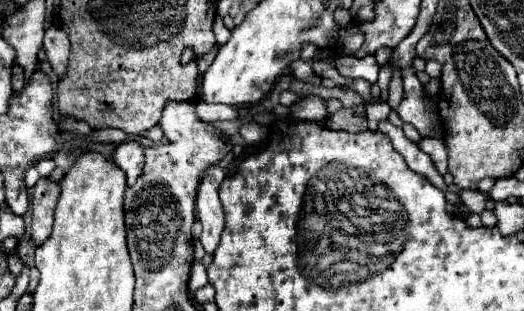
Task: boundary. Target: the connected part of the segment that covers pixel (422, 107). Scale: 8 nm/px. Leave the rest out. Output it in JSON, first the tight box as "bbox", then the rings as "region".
{"bbox":[397,66,441,138],"region":[[[413,66],[403,68],[403,86],[405,94],[403,100],[397,108],[397,114],[403,122],[413,124],[421,136],[431,136],[431,138],[441,138],[441,128],[437,122],[437,112],[431,108],[429,100],[425,98],[423,84],[417,78],[417,72]]]}

